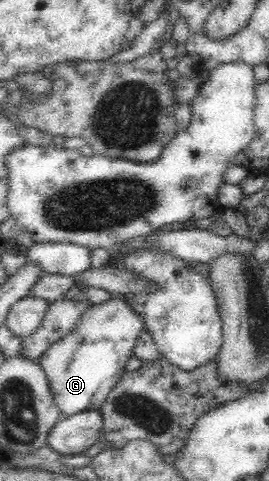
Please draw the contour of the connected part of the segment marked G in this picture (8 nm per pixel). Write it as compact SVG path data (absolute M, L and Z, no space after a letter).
M114 296L103 305L90 305L75 329L63 339L56 341L38 360L47 376L53 401L63 416L81 411L100 409L108 393L124 373L124 366L132 351L135 339L143 334L143 318L135 314L126 299Z

